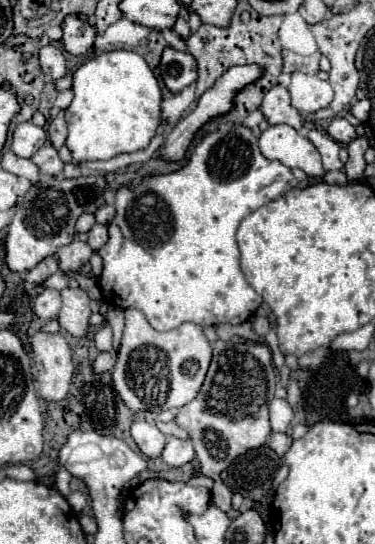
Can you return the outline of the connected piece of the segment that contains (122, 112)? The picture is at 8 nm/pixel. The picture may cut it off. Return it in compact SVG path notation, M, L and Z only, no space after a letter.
M130 50L104 52L76 70L72 90L74 100L66 108L66 146L76 162L110 160L124 152L138 152L150 144L162 118L162 94L154 72L142 56Z

